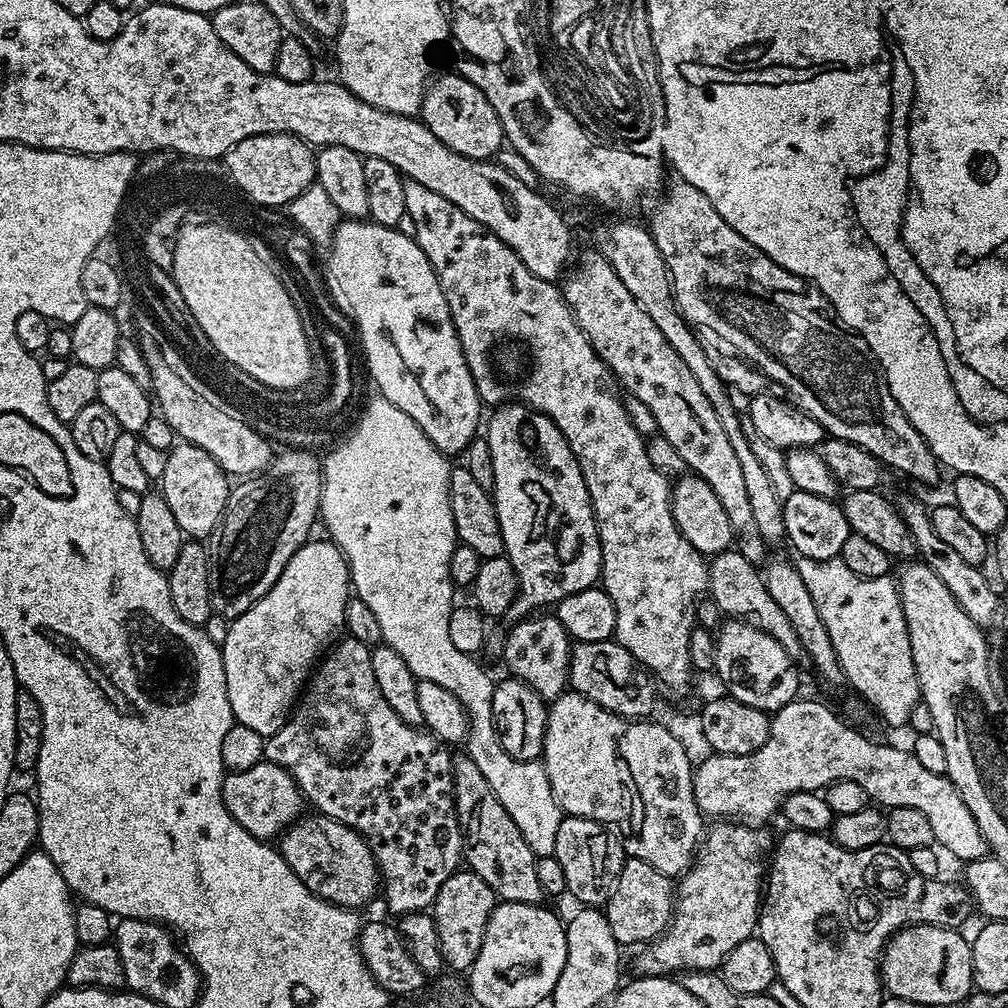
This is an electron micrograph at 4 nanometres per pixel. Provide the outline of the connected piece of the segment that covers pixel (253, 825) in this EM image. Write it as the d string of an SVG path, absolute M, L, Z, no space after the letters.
M261 762L250 770L228 772L222 780L224 807L241 828L259 840L272 842L305 815L306 799L294 778L282 766Z

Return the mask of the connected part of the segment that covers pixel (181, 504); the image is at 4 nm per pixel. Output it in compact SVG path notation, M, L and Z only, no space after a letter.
M180 442L168 452L162 491L185 537L204 538L200 536L208 536L211 532L213 535L224 519L230 477L222 470L222 466L218 466L218 462L214 462L214 458L210 458L210 454L206 454L206 450Z

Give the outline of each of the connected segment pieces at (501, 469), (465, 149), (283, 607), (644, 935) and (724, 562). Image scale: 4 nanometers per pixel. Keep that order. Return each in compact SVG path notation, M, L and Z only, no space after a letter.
M509 402L499 405L493 412L496 413L489 420L487 417L486 420L486 428L488 424L486 439L490 446L490 458L494 458L494 486L490 489L490 495L492 501L496 504L498 522L502 526L502 542L506 549L506 555L512 562L512 569L516 571L516 579L518 581L518 595L512 607L518 612L532 614L539 609L536 608L539 604L555 606L562 598L566 598L570 594L578 594L578 590L586 590L593 587L601 579L600 563L602 562L602 554L600 553L600 531L596 529L596 515L592 509L592 499L580 469L580 460L570 450L562 430L558 430L558 426L554 426L554 422L549 416L541 412L535 412L527 404Z
M459 74L451 75L440 76L437 80L435 77L429 83L418 113L419 119L424 121L430 134L434 134L438 142L450 146L450 150L466 158L492 160L505 143L502 122L498 114L494 114L494 106L490 106L486 94L482 94L474 82Z
M309 539L308 543L303 544L292 555L272 589L262 598L258 598L258 602L254 602L250 610L235 617L229 623L232 625L229 626L224 640L222 639L226 690L230 698L233 721L242 726L250 726L250 730L255 730L265 738L282 730L318 661L325 655L329 645L345 631L344 615L350 599L348 562L344 559L344 553L331 539L316 539Z
M625 859L622 874L618 874L618 886L614 886L614 894L610 894L606 905L610 930L620 945L640 944L639 946L644 946L659 938L672 920L673 907L673 877L654 870L650 862Z
M729 550L711 557L707 561L707 566L708 592L713 602L725 612L725 617L748 621L758 630L770 634L770 638L774 638L774 642L778 642L778 646L782 646L782 650L790 654L792 661L807 661L808 655L806 650L802 650L798 634L794 634L794 626L790 626L790 618L786 618L782 606L778 606L778 602L770 598L770 590L766 590L764 577L757 565L746 562L746 558L742 558L740 552Z

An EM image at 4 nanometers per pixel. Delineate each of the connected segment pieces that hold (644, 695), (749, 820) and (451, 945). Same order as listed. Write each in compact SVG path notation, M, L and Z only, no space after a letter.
M615 639L573 643L568 680L571 691L581 692L590 698L590 702L627 720L642 720L653 715L657 685L648 669L639 664L634 654L630 654L626 646L616 643Z
M797 698L791 700L786 706L782 706L777 712L771 713L770 716L772 725L770 726L770 734L766 738L766 742L762 742L762 746L758 746L756 752L750 754L742 754L741 756L721 756L719 754L708 754L704 761L695 765L692 773L692 785L694 786L694 798L698 802L700 811L708 818L719 818L724 822L735 822L737 824L751 824L753 826L767 825L767 820L772 815L779 813L784 807L784 799L789 792L820 792L821 790L830 787L834 782L845 780L846 782L858 782L858 786L862 786L862 790L866 790L869 801L875 802L877 805L883 806L885 809L893 808L909 808L910 810L919 810L922 815L930 822L930 826L934 829L934 838L936 844L939 845L945 853L949 852L954 859L959 862L967 862L970 860L981 860L982 857L989 855L990 849L986 838L982 834L982 830L978 828L978 822L974 820L974 814L970 812L966 806L966 802L962 802L962 794L958 794L958 790L952 784L952 779L946 774L933 774L931 770L925 770L922 762L918 762L918 758L912 756L911 751L907 747L904 748L887 748L884 744L875 744L872 740L867 740L862 733L856 728L851 728L844 720L839 720L826 705L820 700L803 700Z
M458 870L450 874L450 878L446 878L446 882L442 884L430 915L437 928L441 958L453 973L467 973L474 958L478 958L478 950L482 950L482 938L486 934L486 922L490 922L490 914L497 903L494 890L478 874L469 870Z

